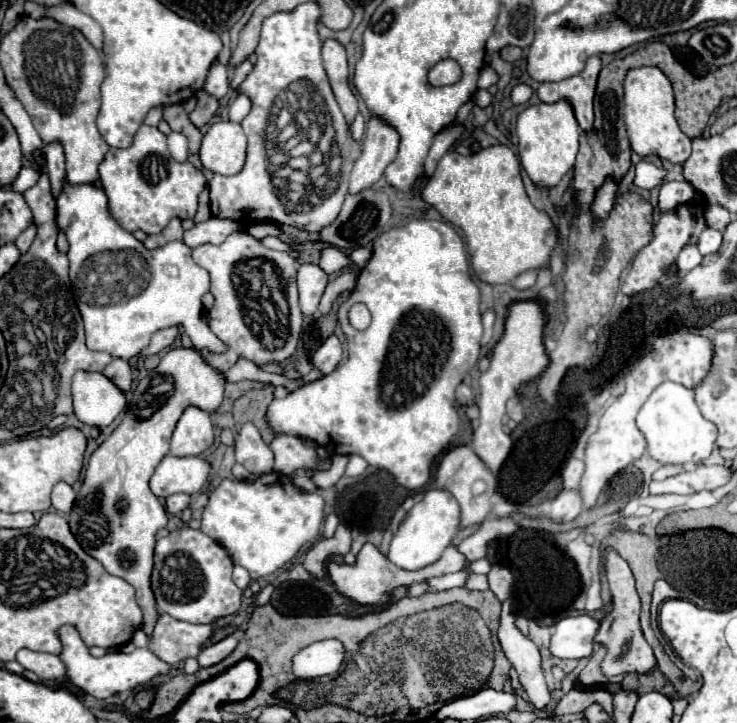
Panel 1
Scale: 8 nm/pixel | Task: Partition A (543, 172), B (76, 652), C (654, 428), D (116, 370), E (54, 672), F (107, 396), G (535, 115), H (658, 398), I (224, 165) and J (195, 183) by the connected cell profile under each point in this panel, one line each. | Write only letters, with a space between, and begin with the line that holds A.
A G
B
C H
D
E
F
I
J

